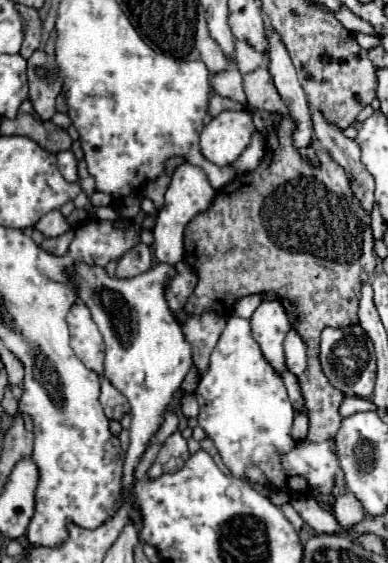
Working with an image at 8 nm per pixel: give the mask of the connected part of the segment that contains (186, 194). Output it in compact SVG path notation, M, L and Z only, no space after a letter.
M182 163L174 169L170 185L164 193L164 207L158 211L156 227L154 227L154 237L156 237L154 255L160 263L176 265L178 261L182 261L184 227L186 223L190 223L190 219L194 219L194 215L198 215L198 211L206 211L206 207L210 207L210 203L214 201L214 195L216 195L216 189L210 185L210 181L206 179L206 173L200 167Z

